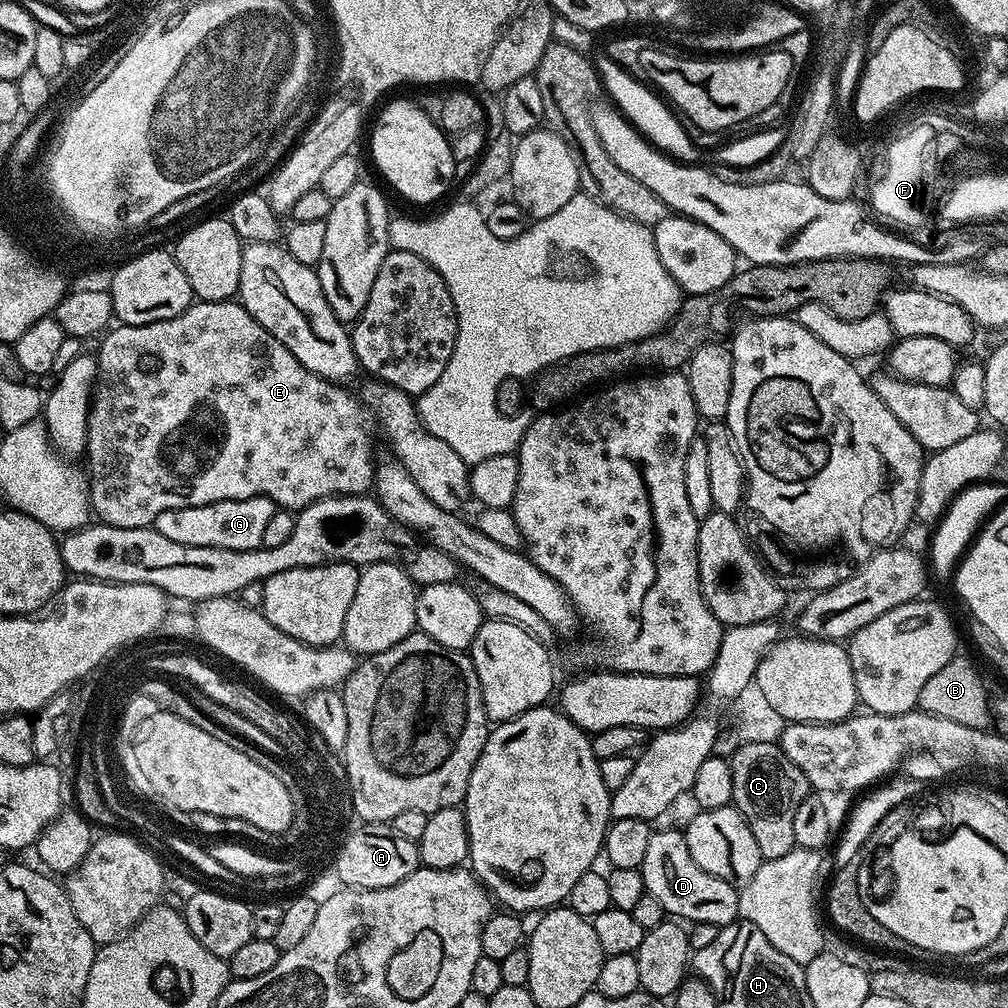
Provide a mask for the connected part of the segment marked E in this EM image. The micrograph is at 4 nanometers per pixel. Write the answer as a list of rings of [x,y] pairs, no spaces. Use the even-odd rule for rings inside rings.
[[[235,299],[194,302],[180,316],[162,322],[150,322],[142,326],[120,324],[113,327],[100,342],[100,352],[96,356],[96,385],[89,405],[87,446],[84,451],[85,457],[88,456],[86,472],[91,511],[99,523],[119,528],[146,528],[155,525],[158,514],[171,508],[206,506],[223,500],[255,496],[268,496],[284,510],[299,510],[310,506],[315,500],[321,500],[323,496],[359,496],[372,488],[372,440],[368,437],[364,412],[359,402],[344,389],[347,387],[323,380],[318,374],[306,370],[306,366],[302,366],[298,358],[260,326]]]

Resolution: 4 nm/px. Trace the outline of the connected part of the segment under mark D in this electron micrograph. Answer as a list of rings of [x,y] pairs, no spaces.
[[[653,831],[650,838],[646,858],[639,867],[644,876],[644,891],[662,902],[669,917],[692,924],[717,924],[720,929],[736,923],[740,914],[737,885],[722,878],[714,878],[714,874],[706,874],[706,870],[702,870],[702,866],[690,858],[690,846],[686,846],[683,831],[668,831],[672,832]]]

